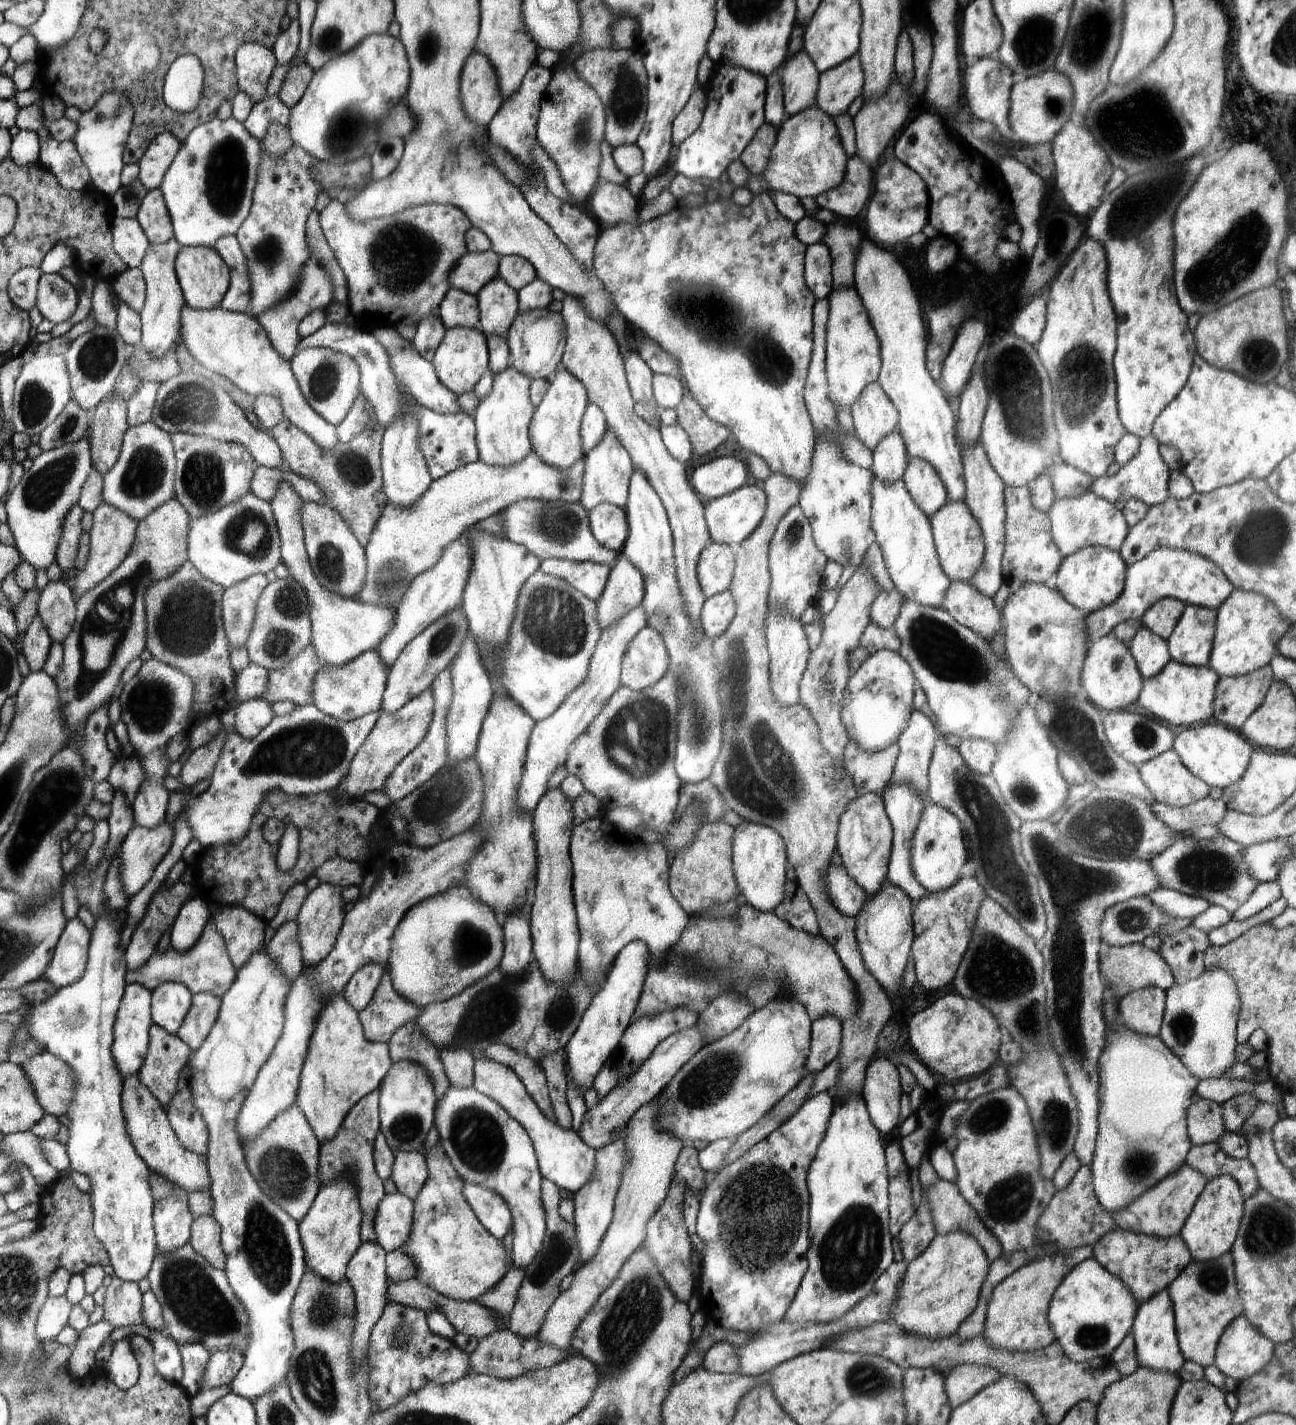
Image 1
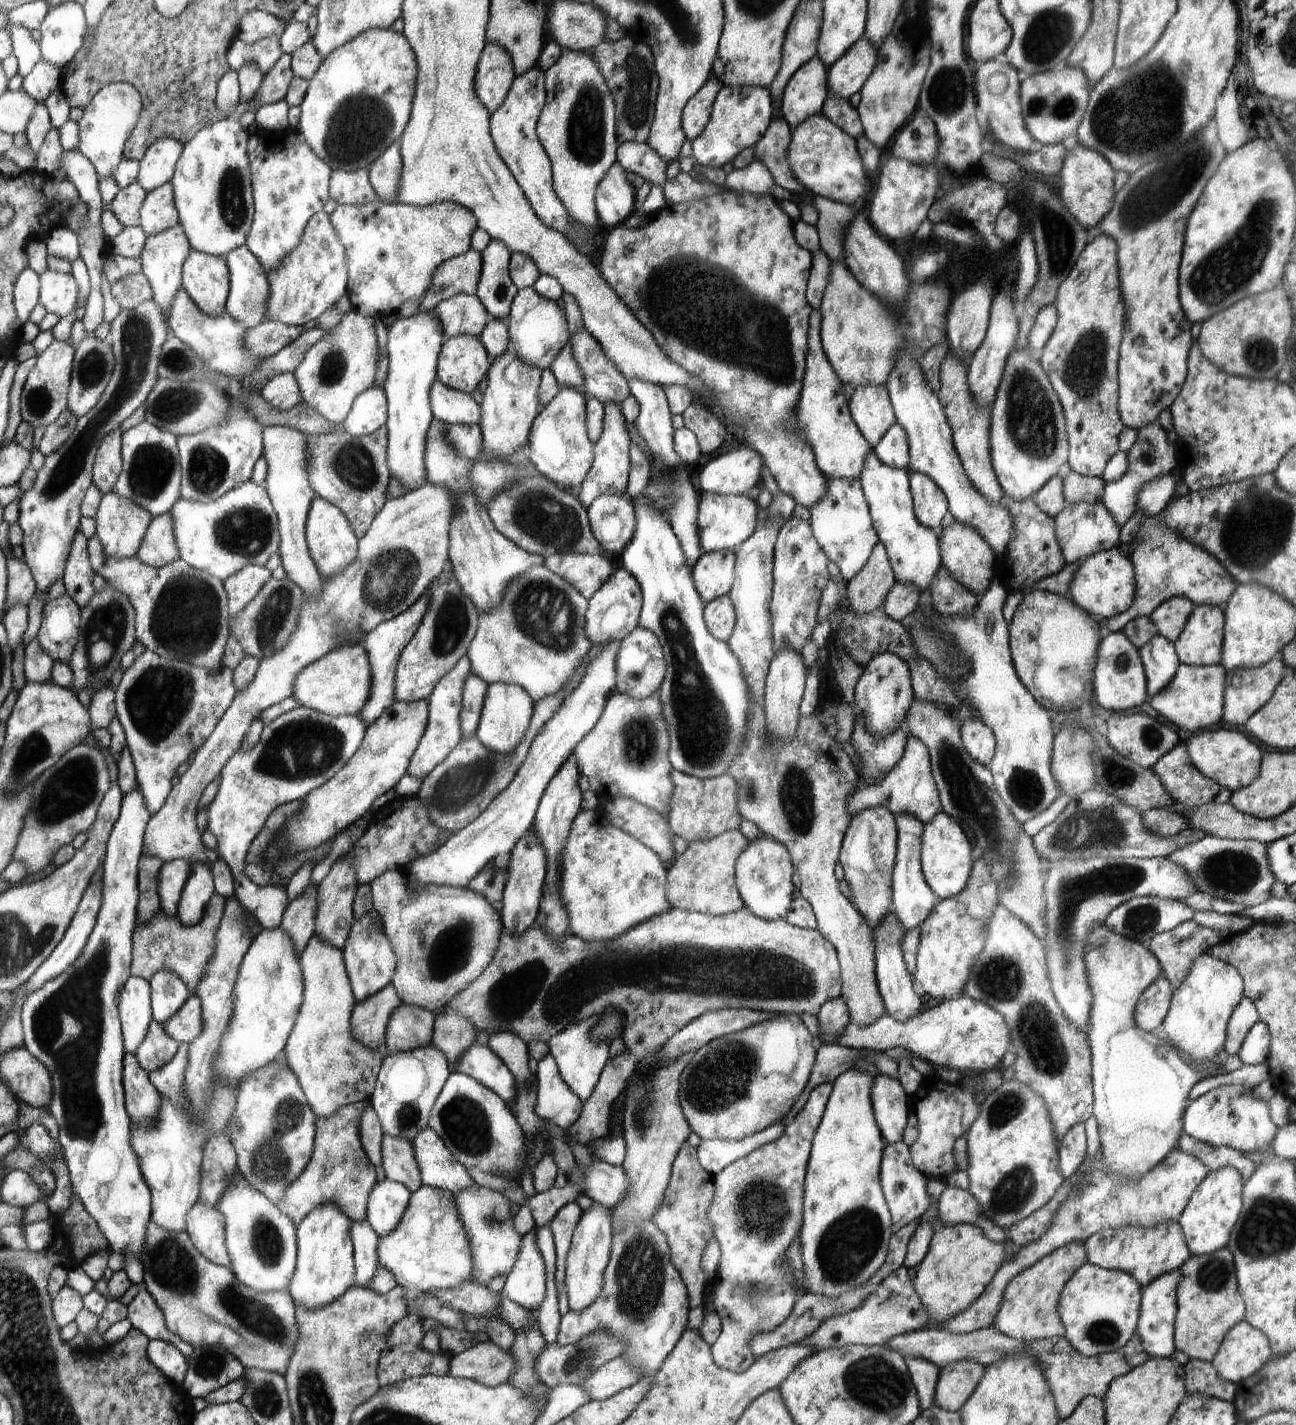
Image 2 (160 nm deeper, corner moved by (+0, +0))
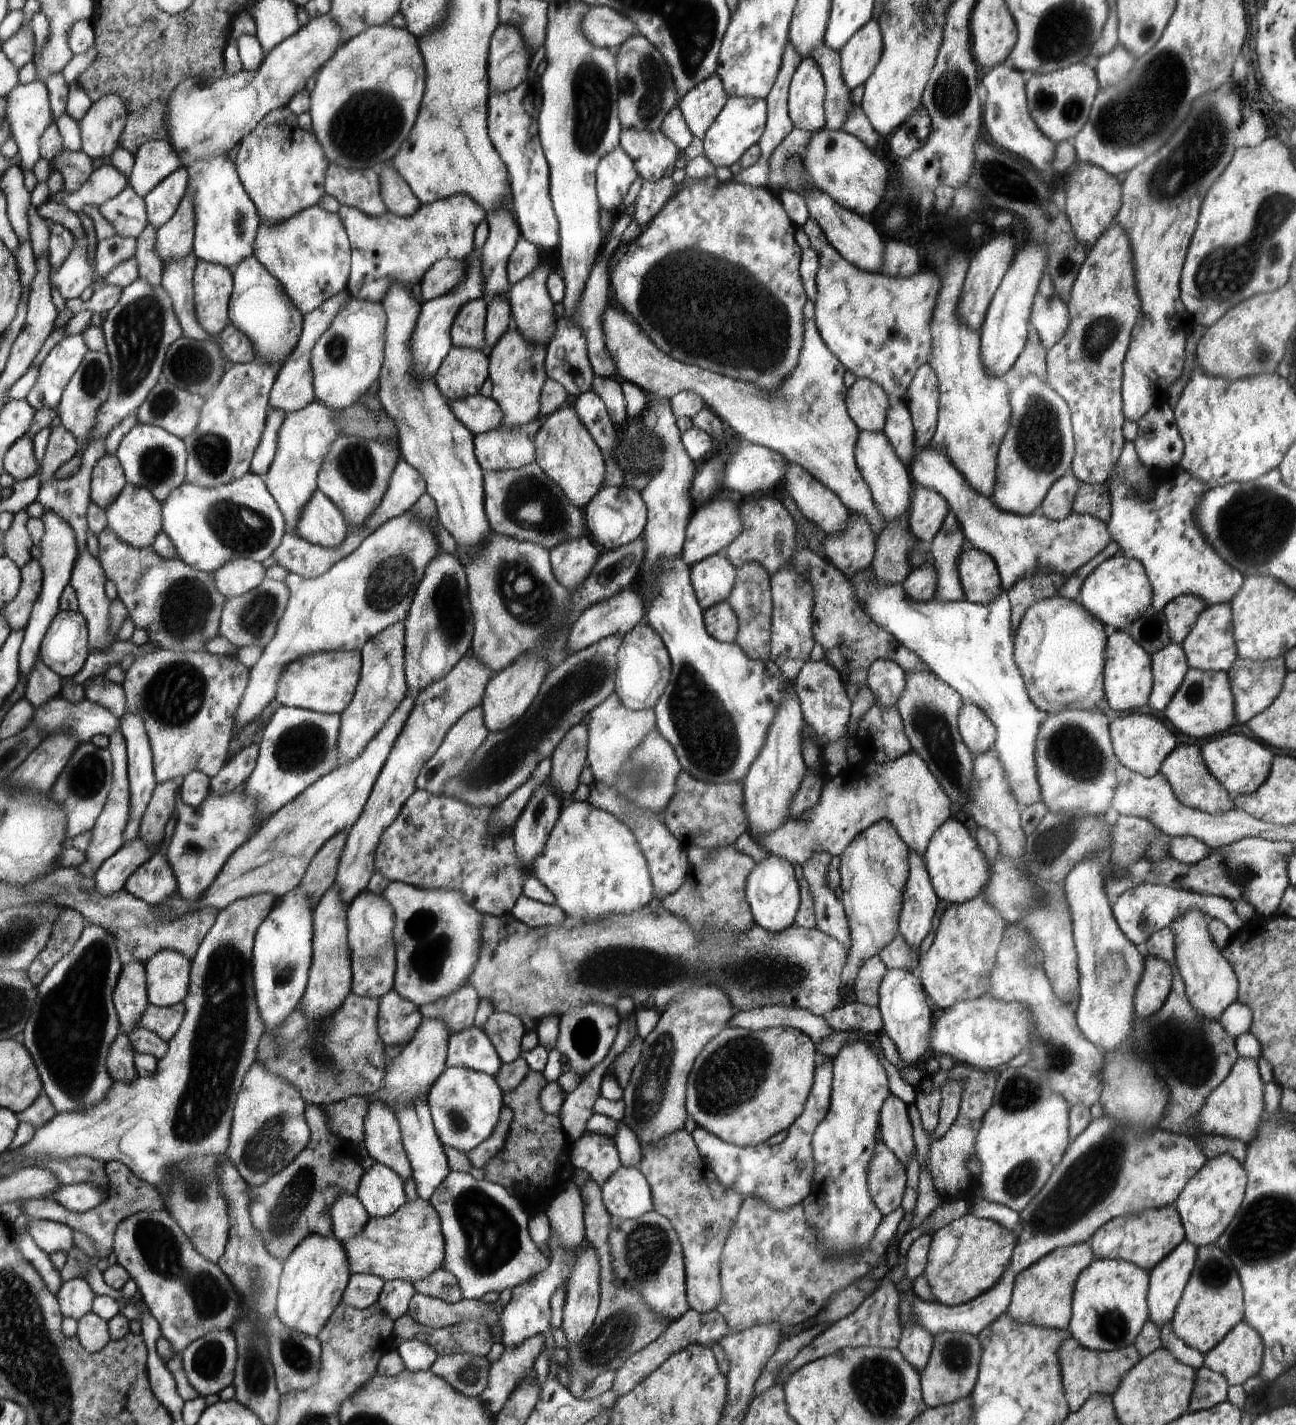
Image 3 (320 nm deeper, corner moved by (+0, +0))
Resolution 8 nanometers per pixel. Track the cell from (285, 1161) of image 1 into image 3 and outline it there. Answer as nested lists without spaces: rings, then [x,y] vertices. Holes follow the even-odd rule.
[[[256,1062],[250,1071],[246,1072],[244,1086],[237,1096],[236,1107],[233,1110],[232,1135],[226,1154],[249,1186],[258,1188],[266,1184],[266,1180],[280,1174],[308,1146],[310,1130],[305,1118],[306,1108],[306,1100],[302,1100],[298,1088],[294,1088],[294,1084],[286,1082],[284,1078],[266,1072],[266,1068],[260,1062]]]

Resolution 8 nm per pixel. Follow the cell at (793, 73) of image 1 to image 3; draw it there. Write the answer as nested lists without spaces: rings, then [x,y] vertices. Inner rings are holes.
[[[812,57],[803,58],[790,80],[787,110],[793,127],[799,130],[812,133],[826,124],[824,120],[824,78]]]

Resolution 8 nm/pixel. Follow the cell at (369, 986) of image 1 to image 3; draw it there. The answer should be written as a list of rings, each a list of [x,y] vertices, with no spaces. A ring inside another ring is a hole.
[[[360,892],[346,912],[346,924],[349,926],[349,952],[352,954],[353,993],[360,997],[381,998],[393,991],[396,984],[396,941],[393,932],[396,929],[396,916],[392,906],[385,902],[380,894]]]

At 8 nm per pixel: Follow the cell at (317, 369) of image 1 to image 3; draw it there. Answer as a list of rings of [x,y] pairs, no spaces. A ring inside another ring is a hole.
[[[351,296],[338,312],[340,314],[334,316],[330,328],[314,344],[310,352],[310,368],[313,368],[316,400],[342,412],[356,405],[360,396],[380,379],[385,364],[386,314],[381,303],[356,300]]]

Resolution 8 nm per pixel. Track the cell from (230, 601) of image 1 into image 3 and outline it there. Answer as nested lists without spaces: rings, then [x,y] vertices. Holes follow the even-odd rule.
[[[238,558],[230,560],[214,574],[218,592],[225,598],[238,598],[258,588],[265,580],[266,568],[257,561]]]

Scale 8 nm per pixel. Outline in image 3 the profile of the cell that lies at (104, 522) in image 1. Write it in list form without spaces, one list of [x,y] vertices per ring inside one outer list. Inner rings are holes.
[[[126,484],[118,499],[114,500],[114,503],[110,504],[108,508],[104,508],[104,512],[108,530],[114,532],[118,540],[126,542],[132,548],[142,550],[142,548],[153,547],[154,540],[161,532],[161,504],[158,504],[158,500],[154,498],[153,492],[146,488]]]

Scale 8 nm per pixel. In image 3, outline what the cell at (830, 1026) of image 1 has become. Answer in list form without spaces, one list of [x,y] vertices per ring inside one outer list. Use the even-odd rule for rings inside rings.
[[[882,818],[870,824],[848,844],[840,858],[841,902],[850,924],[850,954],[841,973],[842,996],[853,992],[860,966],[880,953],[899,934],[898,914],[908,880],[908,848],[890,820]]]

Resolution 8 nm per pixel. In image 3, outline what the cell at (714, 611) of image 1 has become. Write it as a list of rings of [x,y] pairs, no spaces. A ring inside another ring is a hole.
[[[727,601],[704,610],[704,622],[705,628],[715,640],[727,644],[735,643],[737,640],[740,622]]]

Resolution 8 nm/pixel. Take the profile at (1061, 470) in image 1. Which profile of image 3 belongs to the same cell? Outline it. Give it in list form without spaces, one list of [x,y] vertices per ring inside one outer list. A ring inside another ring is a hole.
[[[1082,482],[1072,502],[1072,508],[1074,513],[1090,514],[1108,523],[1111,516],[1110,488],[1107,484],[1094,485]]]

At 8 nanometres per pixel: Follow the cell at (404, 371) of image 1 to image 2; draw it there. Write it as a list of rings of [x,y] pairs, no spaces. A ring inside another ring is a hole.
[[[434,380],[430,388],[430,404],[433,419],[446,425],[476,424],[481,420],[481,408],[468,393],[446,387],[442,382]]]

